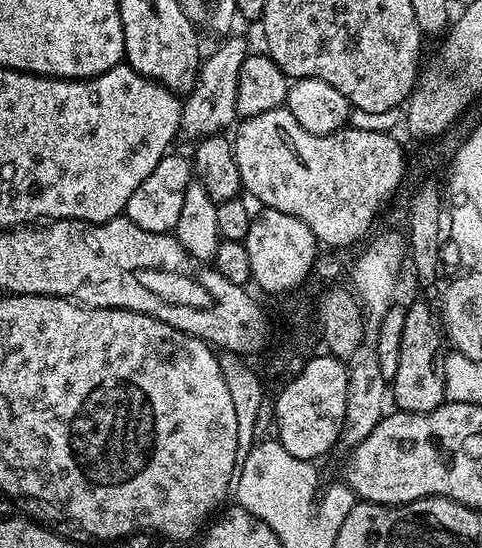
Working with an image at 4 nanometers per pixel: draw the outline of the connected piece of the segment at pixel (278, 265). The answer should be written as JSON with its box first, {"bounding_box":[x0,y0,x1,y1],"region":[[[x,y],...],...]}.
{"bounding_box":[243,209,318,296],"region":[[[261,209],[252,219],[250,232],[246,232],[243,243],[250,255],[252,282],[260,285],[268,294],[284,296],[295,290],[313,270],[318,255],[318,243],[314,232],[302,224],[295,214]]]}

